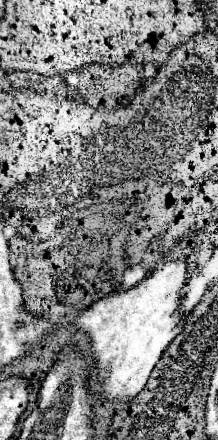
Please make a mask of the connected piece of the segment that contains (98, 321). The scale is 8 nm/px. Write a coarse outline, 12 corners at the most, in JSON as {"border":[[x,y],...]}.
{"border":[[188,260],[78,314],[106,400],[144,388],[186,320]]}

